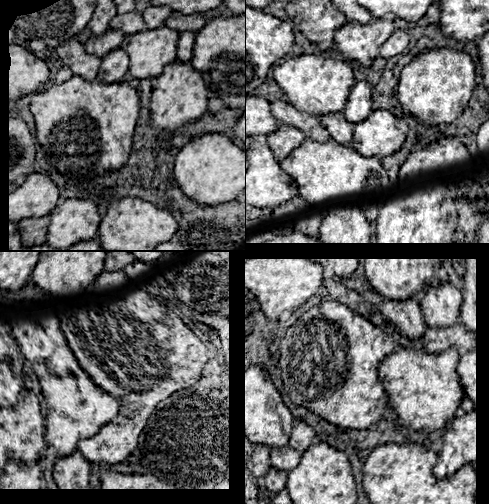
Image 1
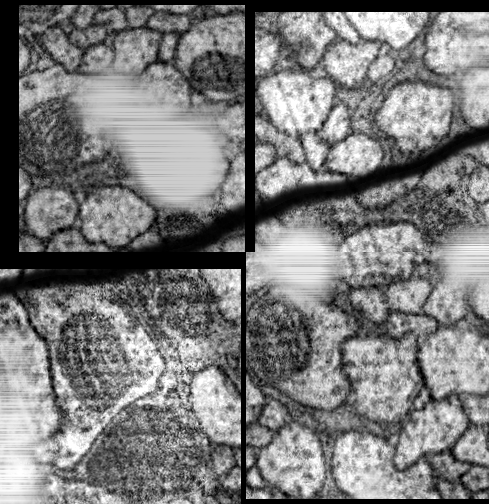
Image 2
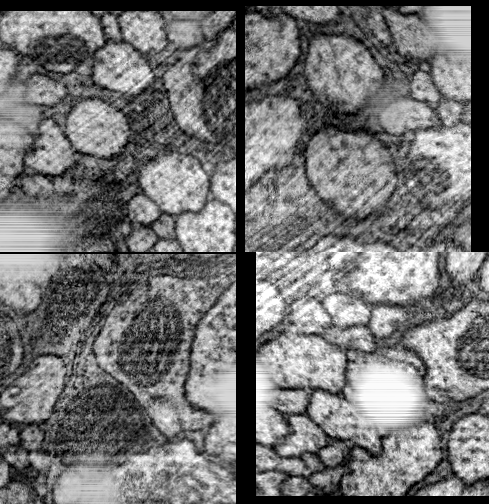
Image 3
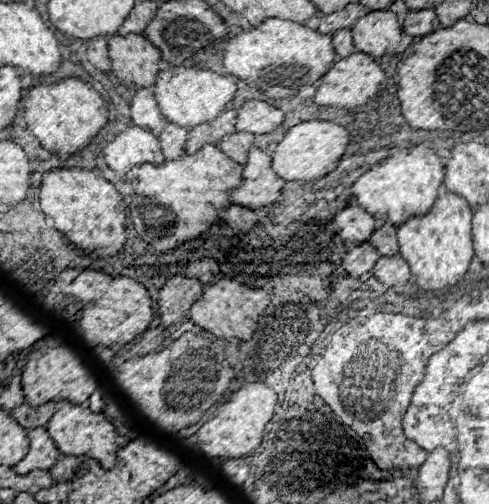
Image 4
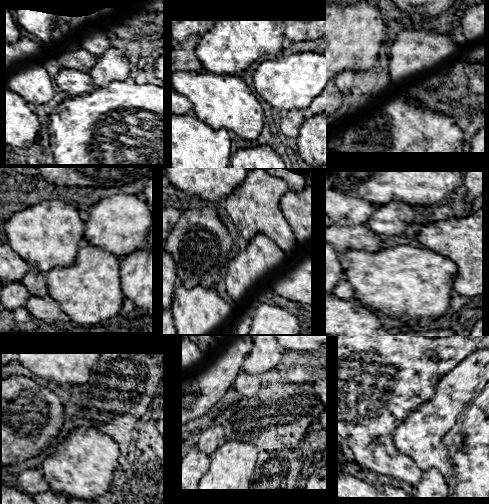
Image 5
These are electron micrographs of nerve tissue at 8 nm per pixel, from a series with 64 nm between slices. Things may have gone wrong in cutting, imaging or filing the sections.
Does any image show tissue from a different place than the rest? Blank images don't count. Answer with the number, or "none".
none

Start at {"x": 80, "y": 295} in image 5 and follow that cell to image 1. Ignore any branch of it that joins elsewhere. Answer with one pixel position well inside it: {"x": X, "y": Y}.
{"x": 66, "y": 264}

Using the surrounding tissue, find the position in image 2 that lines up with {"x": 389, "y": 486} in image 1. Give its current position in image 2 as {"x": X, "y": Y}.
{"x": 351, "y": 469}

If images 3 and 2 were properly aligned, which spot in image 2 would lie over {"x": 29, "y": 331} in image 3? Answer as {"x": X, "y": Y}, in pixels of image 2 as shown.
{"x": 231, "y": 345}

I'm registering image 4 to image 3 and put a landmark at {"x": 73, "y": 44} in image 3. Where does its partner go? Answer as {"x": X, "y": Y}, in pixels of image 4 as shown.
{"x": 297, "y": 68}

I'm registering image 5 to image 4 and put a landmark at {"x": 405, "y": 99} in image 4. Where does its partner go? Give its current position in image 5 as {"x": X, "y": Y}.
{"x": 57, "y": 149}

